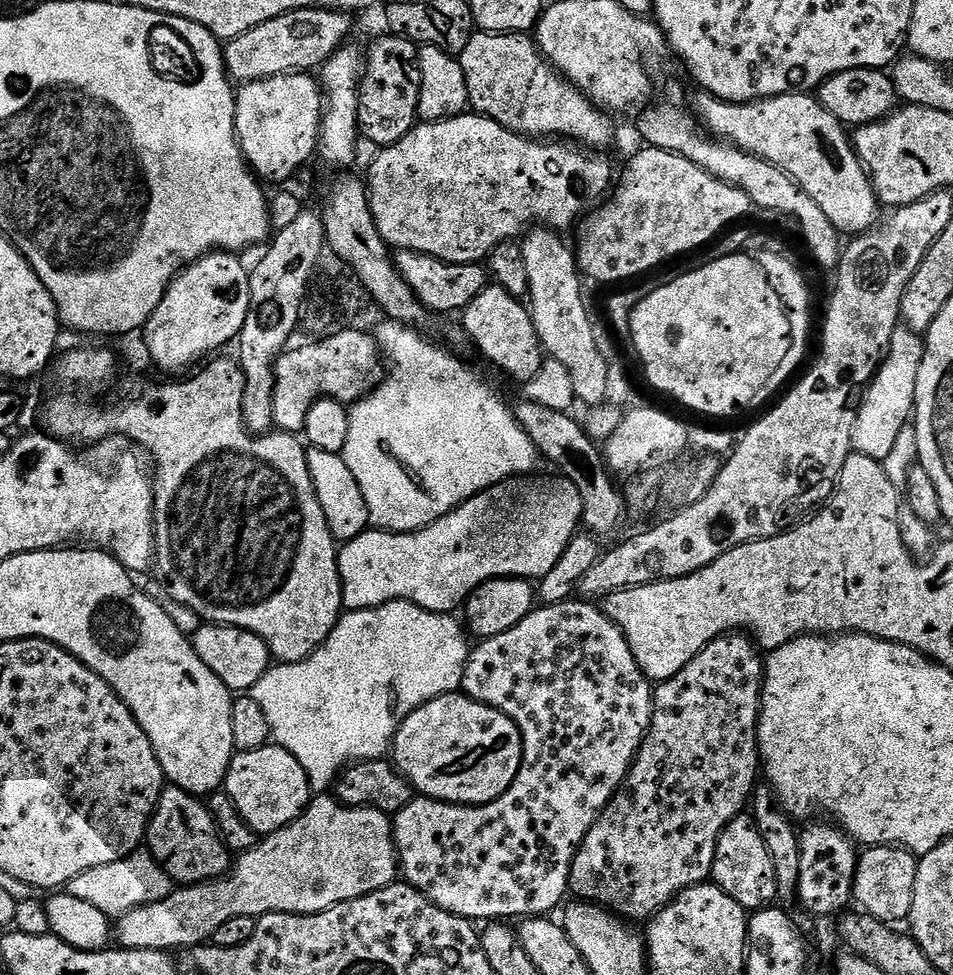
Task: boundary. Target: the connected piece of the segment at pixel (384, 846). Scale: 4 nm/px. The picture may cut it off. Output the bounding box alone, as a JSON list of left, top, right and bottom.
[114,794,398,953]

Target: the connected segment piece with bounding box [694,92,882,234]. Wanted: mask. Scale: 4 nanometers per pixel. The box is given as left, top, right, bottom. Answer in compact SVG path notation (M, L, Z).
M789 92L787 96L731 104L729 100L700 94L694 112L711 135L790 174L793 182L810 194L814 202L818 202L822 214L830 218L837 232L859 234L877 223L882 205L876 199L864 165L856 156L853 141L849 133L848 136L844 133L847 132L845 125L834 118L834 114L830 114L830 110L826 110L815 95Z

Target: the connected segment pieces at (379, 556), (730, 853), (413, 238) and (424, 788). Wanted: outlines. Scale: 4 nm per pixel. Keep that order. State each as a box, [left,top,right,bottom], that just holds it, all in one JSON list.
[[338,474,584,614],[710,814,777,910],[366,114,614,264],[390,691,523,806]]

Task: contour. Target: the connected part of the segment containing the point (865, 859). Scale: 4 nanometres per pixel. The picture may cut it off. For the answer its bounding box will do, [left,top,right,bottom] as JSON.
[852,846,918,926]

